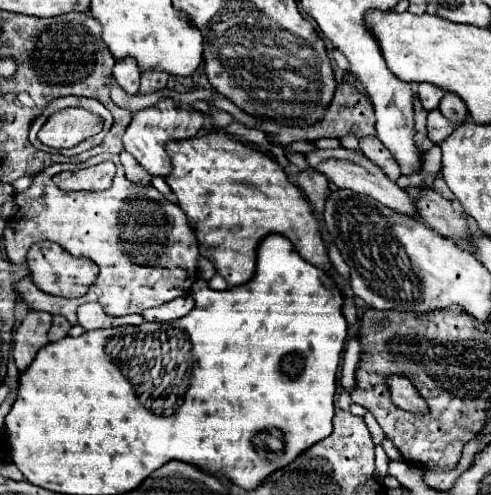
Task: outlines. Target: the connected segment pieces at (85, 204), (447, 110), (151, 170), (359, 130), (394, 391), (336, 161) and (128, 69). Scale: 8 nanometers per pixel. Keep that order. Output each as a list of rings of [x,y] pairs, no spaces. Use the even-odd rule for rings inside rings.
[[[111,155],[111,161],[117,165],[117,175],[113,179],[113,187],[107,191],[65,193],[53,183],[47,183],[39,189],[35,187],[27,193],[15,195],[19,205],[17,223],[7,223],[3,229],[3,247],[11,263],[23,265],[29,247],[47,239],[59,243],[71,255],[89,257],[99,265],[97,281],[87,295],[79,299],[53,297],[39,291],[31,281],[17,281],[15,291],[29,309],[63,315],[71,325],[75,325],[77,307],[89,301],[99,301],[107,315],[121,317],[189,295],[191,285],[197,279],[199,245],[185,213],[179,205],[167,201],[155,187],[143,187],[127,181],[117,155]],[[143,199],[151,199],[151,203],[155,203],[155,199],[163,199],[163,207],[159,207],[159,211],[155,211],[155,207],[135,207],[135,211],[139,211],[139,219],[135,219],[135,223],[131,223],[131,215],[123,219],[123,203],[143,203]]]
[[[445,93],[441,105],[439,105],[439,111],[453,123],[453,125],[459,125],[467,119],[467,107],[463,105],[463,101],[457,97],[457,95],[451,95],[451,93]]]
[[[163,99],[157,107],[133,113],[133,121],[123,135],[123,143],[125,151],[131,153],[149,175],[167,177],[171,173],[171,159],[165,153],[165,145],[169,141],[193,139],[201,129],[203,129],[203,119],[193,119],[193,115],[185,105],[179,105],[173,99]]]
[[[339,83],[325,119],[299,129],[301,141],[317,141],[321,137],[335,137],[335,131],[353,131],[357,139],[375,135],[375,115],[367,95],[351,83]]]
[[[389,377],[387,379],[389,389],[391,389],[391,399],[397,407],[401,407],[403,411],[411,411],[411,413],[419,413],[425,415],[427,413],[427,405],[425,401],[419,397],[419,393],[415,391],[413,383],[407,377]]]
[[[315,149],[315,151],[309,151],[305,153],[305,159],[307,163],[311,165],[311,169],[323,173],[329,181],[333,181],[337,187],[341,189],[351,189],[359,195],[365,195],[365,197],[371,197],[379,203],[383,203],[385,207],[391,207],[393,211],[399,211],[403,215],[411,215],[411,217],[417,217],[417,207],[413,203],[413,199],[405,193],[405,189],[401,189],[397,183],[393,183],[387,175],[383,175],[383,171],[373,165],[371,161],[365,159],[363,153],[359,151],[349,151],[349,149]]]
[[[129,57],[129,59],[117,61],[113,67],[113,79],[123,91],[127,91],[129,95],[135,95],[139,91],[139,69],[135,59]]]

